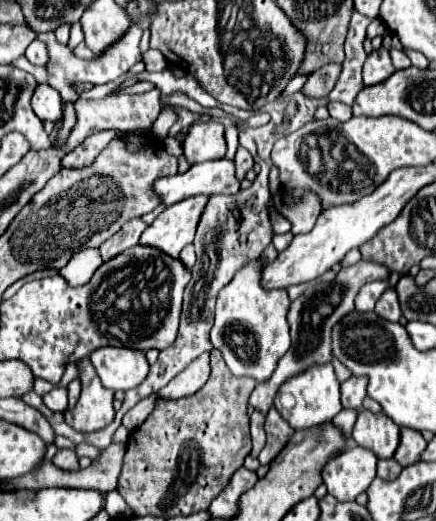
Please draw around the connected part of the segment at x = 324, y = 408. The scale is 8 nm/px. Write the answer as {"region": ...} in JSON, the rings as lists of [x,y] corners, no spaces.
{"region":[[[332,364],[312,366],[312,368],[306,370],[306,374],[302,372],[300,376],[294,376],[286,384],[282,384],[282,388],[280,388],[278,396],[276,396],[276,404],[274,406],[280,412],[280,416],[294,430],[312,428],[312,426],[318,426],[318,424],[324,424],[324,422],[332,420],[342,410],[340,382],[336,380],[336,374],[334,374]]]}

